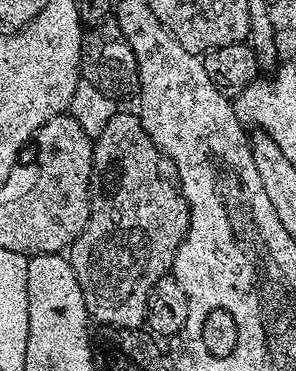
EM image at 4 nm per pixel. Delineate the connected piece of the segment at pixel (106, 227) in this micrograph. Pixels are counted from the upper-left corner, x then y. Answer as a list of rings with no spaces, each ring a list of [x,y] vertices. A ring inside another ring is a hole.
[[[118,110],[111,118],[111,122],[107,122],[107,126],[103,126],[103,130],[96,136],[93,154],[96,163],[100,165],[99,187],[96,189],[95,195],[93,196],[93,209],[89,215],[87,226],[83,230],[83,234],[79,234],[79,238],[75,238],[75,242],[69,245],[67,249],[67,259],[70,266],[75,270],[75,278],[83,290],[83,302],[87,306],[90,317],[92,317],[96,323],[98,320],[99,323],[105,324],[104,326],[112,326],[115,328],[138,328],[146,323],[149,297],[154,285],[156,285],[158,280],[172,269],[173,263],[175,262],[175,254],[179,250],[179,246],[187,234],[187,230],[189,229],[189,207],[187,206],[185,199],[181,197],[180,187],[178,187],[170,177],[170,181],[165,177],[165,172],[161,169],[161,164],[163,165],[161,152],[155,146],[151,134],[147,134],[147,130],[143,126],[141,117],[136,111],[125,112],[125,110]]]

